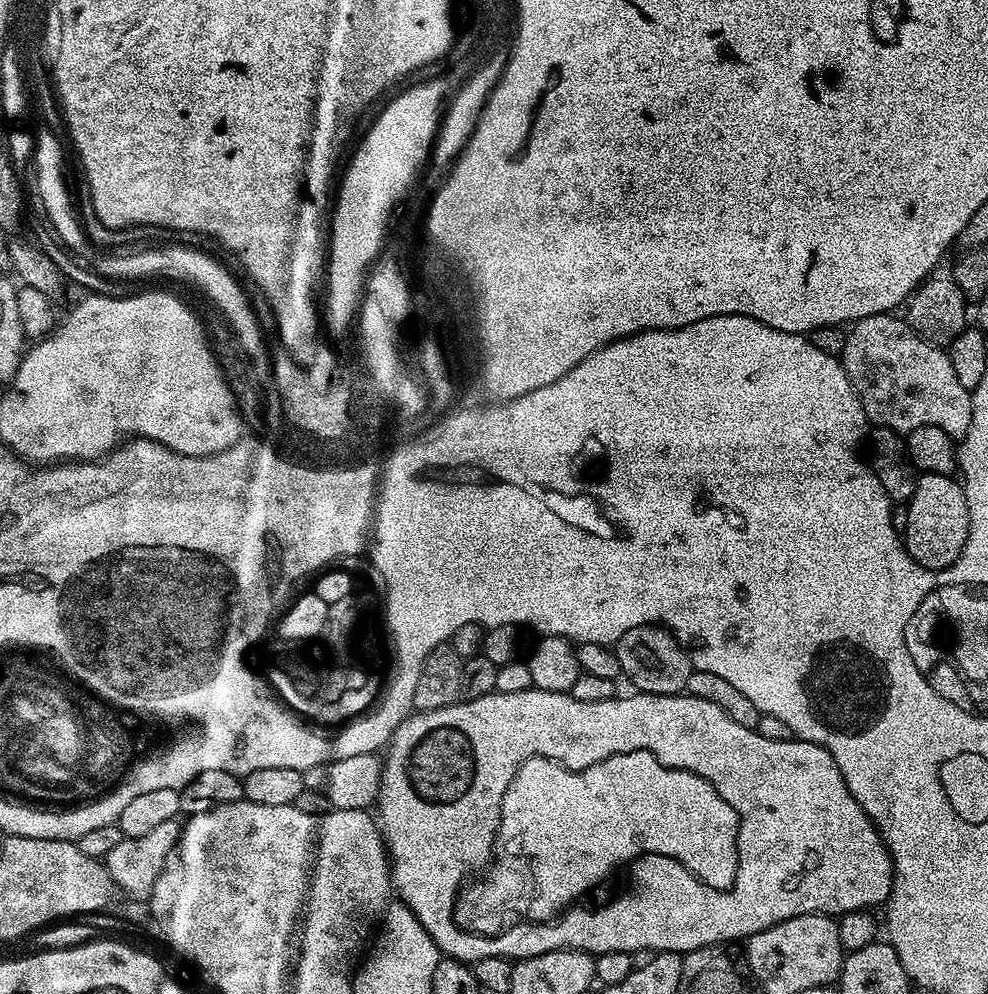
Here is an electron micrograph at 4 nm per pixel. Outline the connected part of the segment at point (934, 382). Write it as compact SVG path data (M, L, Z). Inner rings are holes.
M896 314L871 316L847 329L842 363L873 425L907 434L922 426L938 426L959 442L970 430L972 393L954 374L947 351L925 340Z

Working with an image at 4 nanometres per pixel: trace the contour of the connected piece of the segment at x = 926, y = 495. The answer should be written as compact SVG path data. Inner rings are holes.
M925 472L917 479L914 494L906 503L908 513L902 543L913 562L931 572L942 572L956 563L970 531L970 501L963 483L952 476Z

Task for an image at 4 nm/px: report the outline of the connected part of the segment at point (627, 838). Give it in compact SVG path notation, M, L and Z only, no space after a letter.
M646 750L623 752L583 770L567 768L545 756L535 756L522 762L516 773L520 776L520 784L512 788L512 796L524 796L524 780L528 780L528 796L544 796L544 844L540 844L540 836L528 840L528 844L516 840L516 836L524 836L524 832L516 832L516 824L512 824L504 860L500 860L500 864L490 864L487 871L473 879L456 898L452 917L456 925L467 932L497 936L517 922L553 919L573 907L579 896L598 887L615 868L623 869L646 854L677 857L686 870L720 892L727 892L741 875L742 860L736 857L740 844L740 816L734 806L730 806L706 778L666 766Z

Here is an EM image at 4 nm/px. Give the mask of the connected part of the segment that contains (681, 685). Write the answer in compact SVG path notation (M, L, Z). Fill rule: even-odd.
M639 624L626 634L614 645L614 651L620 671L633 684L633 689L650 692L658 696L670 696L680 694L687 689L688 679L694 671L692 661L688 659L688 653L675 636L663 626L655 624Z

